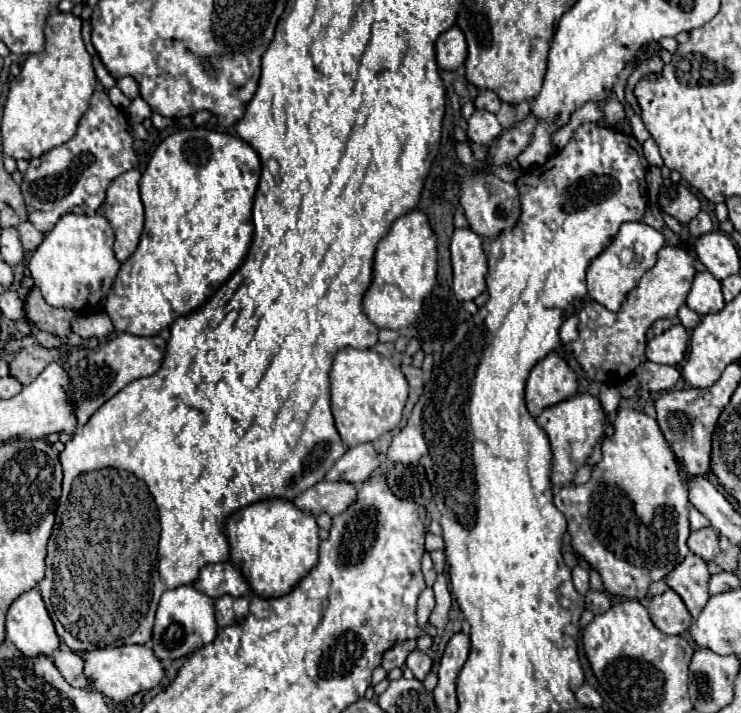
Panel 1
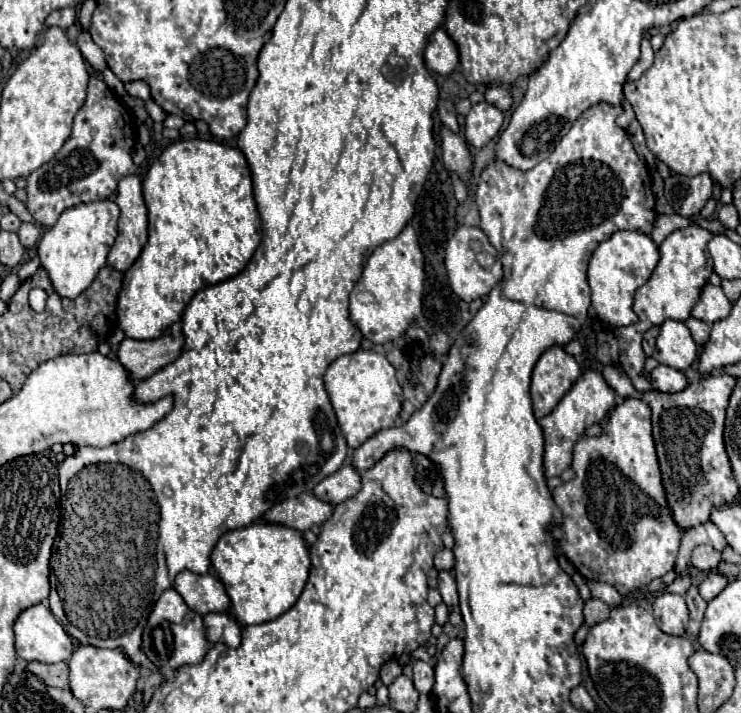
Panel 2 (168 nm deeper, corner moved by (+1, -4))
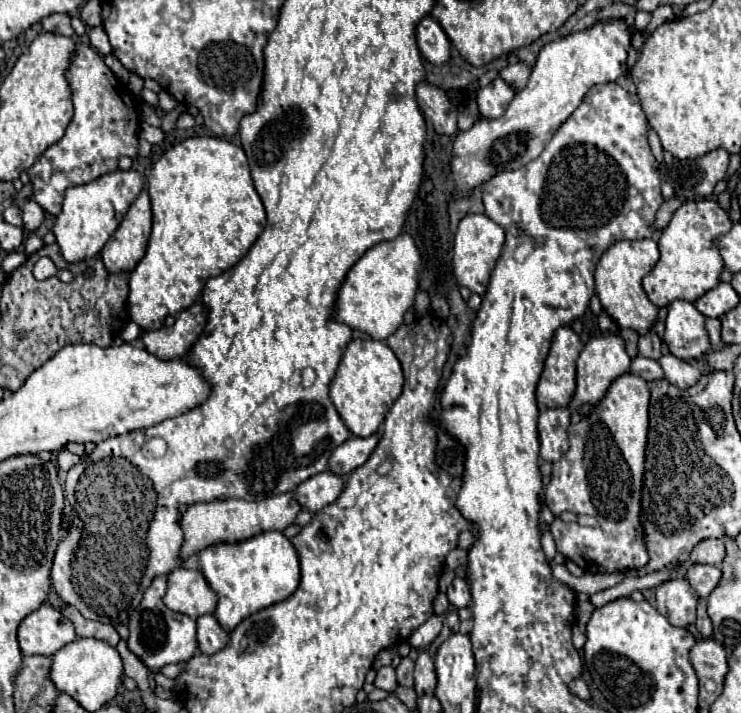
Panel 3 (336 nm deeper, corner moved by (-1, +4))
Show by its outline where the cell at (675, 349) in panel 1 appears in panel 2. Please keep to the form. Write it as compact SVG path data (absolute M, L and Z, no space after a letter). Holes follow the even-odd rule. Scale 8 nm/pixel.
M666 321L656 339L656 351L652 357L662 365L684 371L696 361L698 347L682 321Z

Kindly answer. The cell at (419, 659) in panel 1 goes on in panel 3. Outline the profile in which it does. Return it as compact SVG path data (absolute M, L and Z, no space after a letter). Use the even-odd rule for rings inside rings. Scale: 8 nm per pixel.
M420 653L416 659L416 671L414 671L414 691L418 697L422 695L434 695L436 689L436 671L434 663L428 653Z

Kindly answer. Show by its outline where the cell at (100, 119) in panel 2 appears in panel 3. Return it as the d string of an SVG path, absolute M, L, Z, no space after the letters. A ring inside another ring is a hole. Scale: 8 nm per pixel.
M78 43L66 69L66 81L72 89L74 117L64 137L50 145L42 157L28 169L28 177L34 185L32 199L42 205L44 211L58 215L62 209L64 191L70 185L82 185L94 181L102 173L118 169L118 157L138 155L138 113L128 87L116 79L106 67L100 53L88 43Z

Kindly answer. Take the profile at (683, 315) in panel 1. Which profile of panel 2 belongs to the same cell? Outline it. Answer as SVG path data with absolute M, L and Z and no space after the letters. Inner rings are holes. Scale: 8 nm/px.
M688 317L688 319L684 321L684 325L690 329L690 333L692 333L692 339L694 339L698 345L702 345L702 343L708 339L710 327L708 327L704 321L700 321L700 319L694 319L694 317Z

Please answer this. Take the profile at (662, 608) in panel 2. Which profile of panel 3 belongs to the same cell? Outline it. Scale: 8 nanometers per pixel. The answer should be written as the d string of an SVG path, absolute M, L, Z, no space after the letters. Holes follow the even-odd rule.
M670 579L656 587L656 607L676 627L688 627L696 621L696 605L698 599L686 579Z

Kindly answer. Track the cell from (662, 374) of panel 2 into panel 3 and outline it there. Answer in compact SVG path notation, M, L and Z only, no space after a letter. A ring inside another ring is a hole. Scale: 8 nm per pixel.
M664 355L660 359L660 365L662 365L664 373L666 373L666 379L672 385L680 387L680 389L688 389L688 387L696 385L698 379L702 377L700 369L692 367L690 363L686 363L686 361L682 361L682 359L674 357L674 355Z

